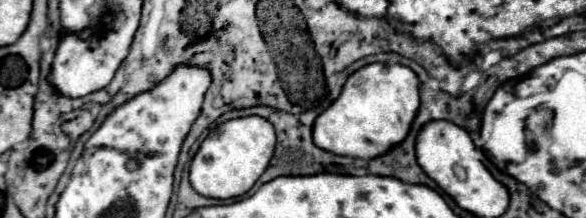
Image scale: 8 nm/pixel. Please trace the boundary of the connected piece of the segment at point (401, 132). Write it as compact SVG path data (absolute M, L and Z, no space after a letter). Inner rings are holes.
M369 64L351 74L341 96L315 120L313 142L331 152L351 158L377 158L401 144L421 106L419 78L401 64Z

